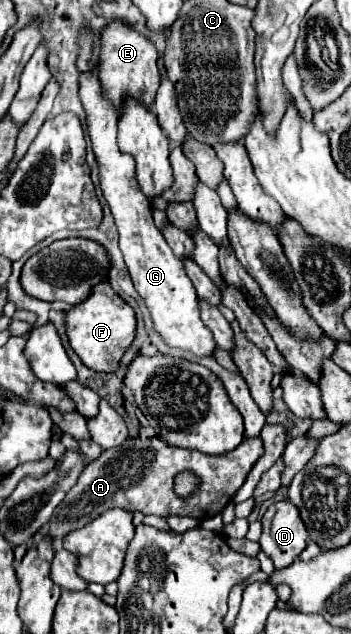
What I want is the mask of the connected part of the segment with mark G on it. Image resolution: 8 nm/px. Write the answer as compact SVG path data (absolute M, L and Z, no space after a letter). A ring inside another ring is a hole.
M84 31L80 35L80 99L86 109L86 123L88 123L88 135L92 139L92 149L100 165L100 183L104 197L112 209L118 233L120 233L120 249L128 267L128 273L132 277L132 283L138 291L138 295L144 299L150 317L154 321L156 333L162 337L162 341L168 347L190 351L198 357L214 355L216 343L210 335L210 329L202 323L200 311L198 311L198 297L194 291L194 285L190 283L184 263L174 257L172 249L168 247L164 235L156 229L152 221L152 209L144 193L134 183L134 159L126 153L120 153L116 143L116 121L118 115L114 107L102 97L98 75L90 73L88 57L92 49L90 31Z

